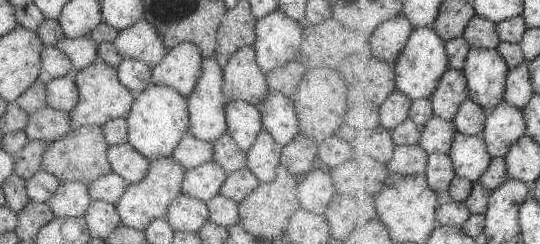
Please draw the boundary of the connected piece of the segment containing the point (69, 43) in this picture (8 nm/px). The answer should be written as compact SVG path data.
M62 35L57 38L53 47L59 50L71 64L71 72L77 72L94 63L96 58L96 44L87 37L69 39Z

